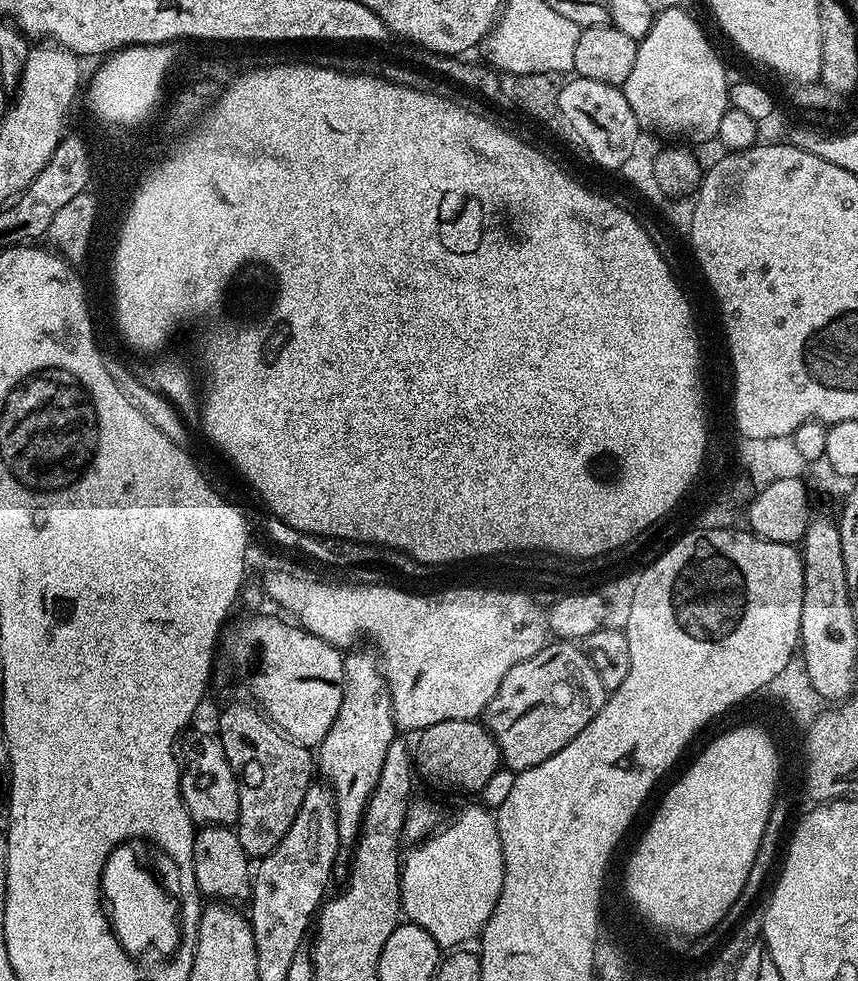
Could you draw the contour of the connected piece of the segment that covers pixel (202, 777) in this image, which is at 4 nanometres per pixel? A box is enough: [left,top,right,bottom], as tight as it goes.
[178,732,238,826]

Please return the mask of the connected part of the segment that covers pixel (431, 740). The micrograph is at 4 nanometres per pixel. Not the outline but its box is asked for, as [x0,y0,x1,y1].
[413,719,502,790]

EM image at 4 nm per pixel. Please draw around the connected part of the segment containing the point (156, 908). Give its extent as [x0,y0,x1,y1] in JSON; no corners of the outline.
[101,843,180,956]

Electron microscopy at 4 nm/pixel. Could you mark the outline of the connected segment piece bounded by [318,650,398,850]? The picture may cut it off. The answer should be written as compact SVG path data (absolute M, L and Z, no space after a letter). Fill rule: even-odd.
M352 650L344 657L344 689L342 690L342 706L338 706L338 718L334 718L334 726L330 726L330 730L326 730L326 738L322 738L322 742L318 746L318 772L325 776L327 787L331 788L332 796L336 799L336 821L338 822L338 838L340 839L341 849L348 850L356 843L357 836L360 835L360 824L364 821L364 811L372 797L374 786L378 782L378 774L382 774L382 762L386 762L386 750L390 750L392 741L397 739L398 729L394 718L392 717L392 699L390 698L390 690L388 684L384 681L383 671L378 663L377 657L371 651L356 652L360 650Z

